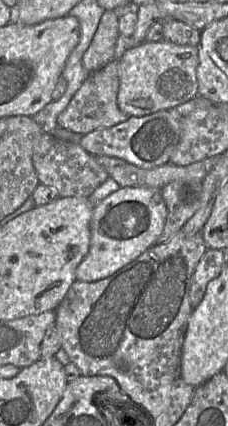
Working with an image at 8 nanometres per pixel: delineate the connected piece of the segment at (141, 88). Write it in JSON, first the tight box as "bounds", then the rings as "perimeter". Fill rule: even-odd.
{"bounds":[117,40,198,117],"perimeter":[[[163,40],[144,41],[127,49],[118,64],[120,84],[117,104],[128,116],[142,117],[169,110],[198,95],[197,46],[177,45]]]}

